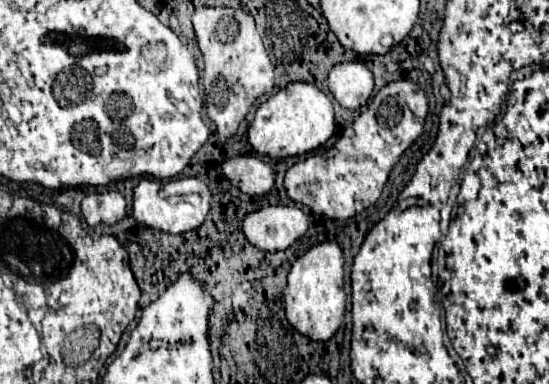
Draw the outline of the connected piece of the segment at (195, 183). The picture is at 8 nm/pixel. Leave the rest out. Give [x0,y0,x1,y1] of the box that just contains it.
[132,176,212,233]

